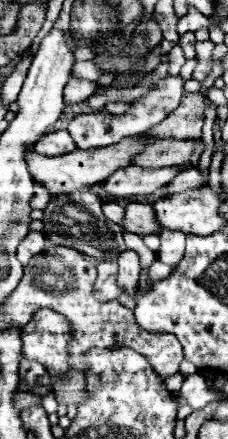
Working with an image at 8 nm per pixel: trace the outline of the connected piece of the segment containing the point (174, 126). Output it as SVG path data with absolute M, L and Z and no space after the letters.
M196 91L184 93L184 99L178 109L174 109L168 119L152 127L146 137L160 139L160 137L176 137L176 139L200 139L204 127L204 111L210 107L210 99Z

